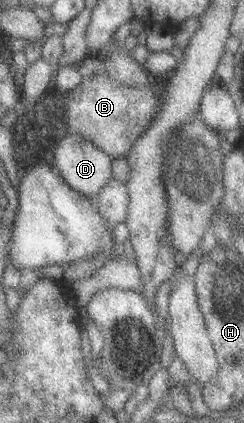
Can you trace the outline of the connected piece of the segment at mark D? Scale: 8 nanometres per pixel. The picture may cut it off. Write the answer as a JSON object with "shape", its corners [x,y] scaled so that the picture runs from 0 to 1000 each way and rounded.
{"shape":[[[266,322],[234,336],[217,355],[217,388],[209,395],[246,418],[258,433],[275,435],[299,452],[324,456],[332,466],[385,473],[414,442],[451,421],[451,385],[459,374],[389,350],[377,336],[328,322]]]}

